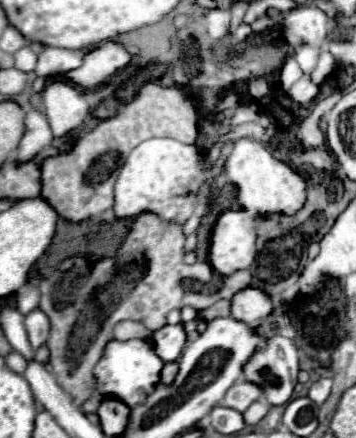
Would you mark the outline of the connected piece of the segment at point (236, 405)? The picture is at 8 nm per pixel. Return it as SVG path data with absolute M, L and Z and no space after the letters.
M240 380L226 392L226 396L220 400L220 406L228 406L238 412L244 412L252 402L260 398L262 398L262 388L258 384Z

